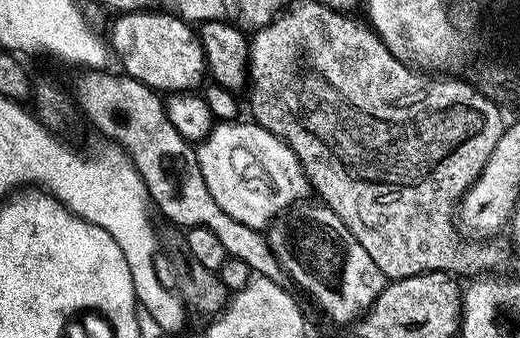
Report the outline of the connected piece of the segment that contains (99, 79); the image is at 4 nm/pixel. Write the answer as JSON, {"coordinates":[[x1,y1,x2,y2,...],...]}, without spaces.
{"coordinates":[[104,69,85,70,76,83,75,102,83,118,88,118,105,135,105,140,119,144,128,152,131,166,142,177,155,210,159,214,161,211,181,229,205,227,212,230,222,240,229,257,246,261,257,276,283,284,286,276,270,249,267,234,250,225,242,225,242,221,234,221,234,217,222,213,218,201,210,197,210,189,206,189,206,181,202,181,202,169,198,169,193,144,170,125,170,117,164,111,165,100,142,81,123,73,108,73]]}

